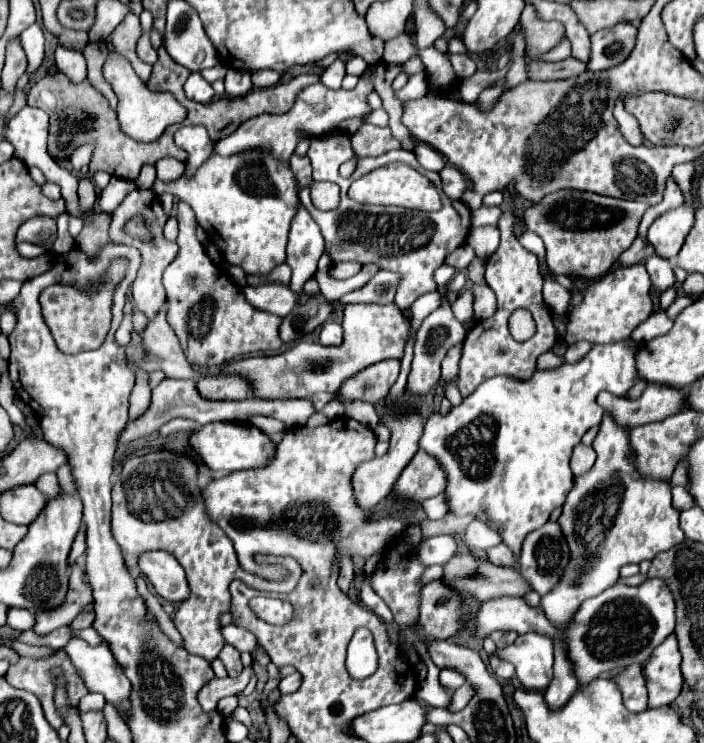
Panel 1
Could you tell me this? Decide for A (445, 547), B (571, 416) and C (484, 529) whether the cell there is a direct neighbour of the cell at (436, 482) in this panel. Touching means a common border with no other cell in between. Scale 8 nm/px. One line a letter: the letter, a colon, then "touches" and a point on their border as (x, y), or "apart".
A: apart
B: touches (440, 465)
C: apart

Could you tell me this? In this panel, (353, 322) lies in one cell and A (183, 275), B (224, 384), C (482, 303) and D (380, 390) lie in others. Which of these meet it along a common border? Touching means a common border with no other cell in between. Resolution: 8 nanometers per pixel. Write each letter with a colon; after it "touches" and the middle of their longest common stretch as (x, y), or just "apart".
A: touches (254, 354)
B: touches (238, 376)
C: apart
D: touches (351, 376)

